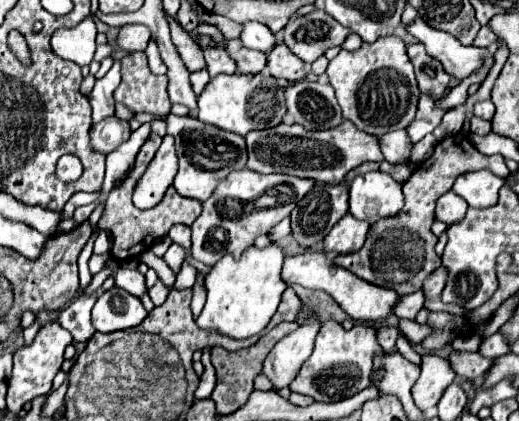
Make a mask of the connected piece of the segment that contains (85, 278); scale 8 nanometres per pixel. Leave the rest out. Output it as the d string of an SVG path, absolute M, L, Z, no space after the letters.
M96 226L95 230L93 231L91 237L85 244L78 258L78 272L79 272L81 291L86 289L92 280L92 274L90 273L88 268L88 261L91 255L93 254L94 241L96 240L98 234L99 234L99 228L98 226Z

